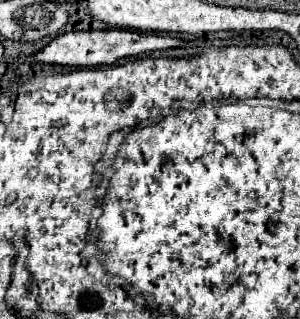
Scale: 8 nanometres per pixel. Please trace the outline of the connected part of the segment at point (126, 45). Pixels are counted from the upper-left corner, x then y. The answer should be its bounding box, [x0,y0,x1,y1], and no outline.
[35,30,185,66]

